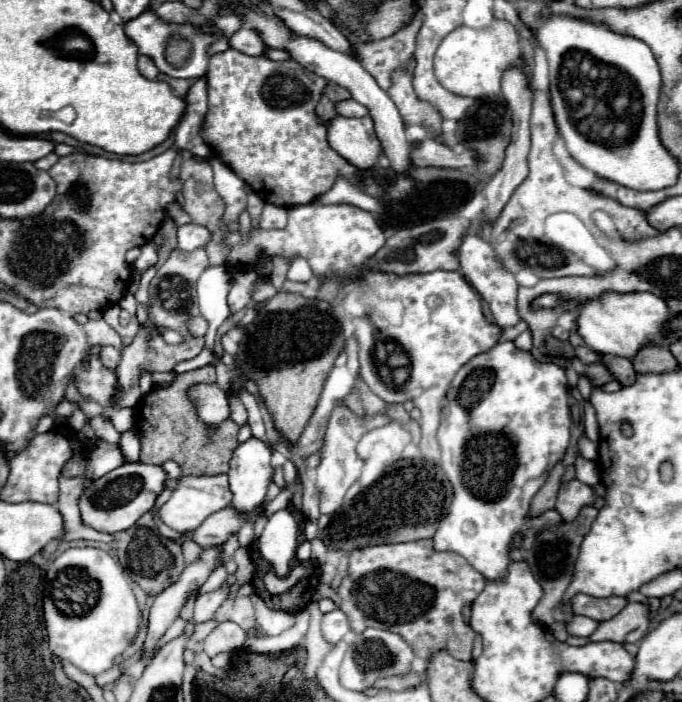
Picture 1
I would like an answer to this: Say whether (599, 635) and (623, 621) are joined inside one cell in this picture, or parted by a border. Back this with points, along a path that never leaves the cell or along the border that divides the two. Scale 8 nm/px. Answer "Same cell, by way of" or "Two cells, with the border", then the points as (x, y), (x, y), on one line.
Same cell, by way of (611, 625)

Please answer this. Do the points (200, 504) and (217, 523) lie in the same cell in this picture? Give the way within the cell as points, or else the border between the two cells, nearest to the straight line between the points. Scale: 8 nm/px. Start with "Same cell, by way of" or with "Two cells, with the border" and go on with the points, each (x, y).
Two cells, with the border (179, 533), (198, 529), (198, 526), (201, 526), (202, 522), (206, 521), (206, 518), (215, 514), (218, 510), (231, 506)

